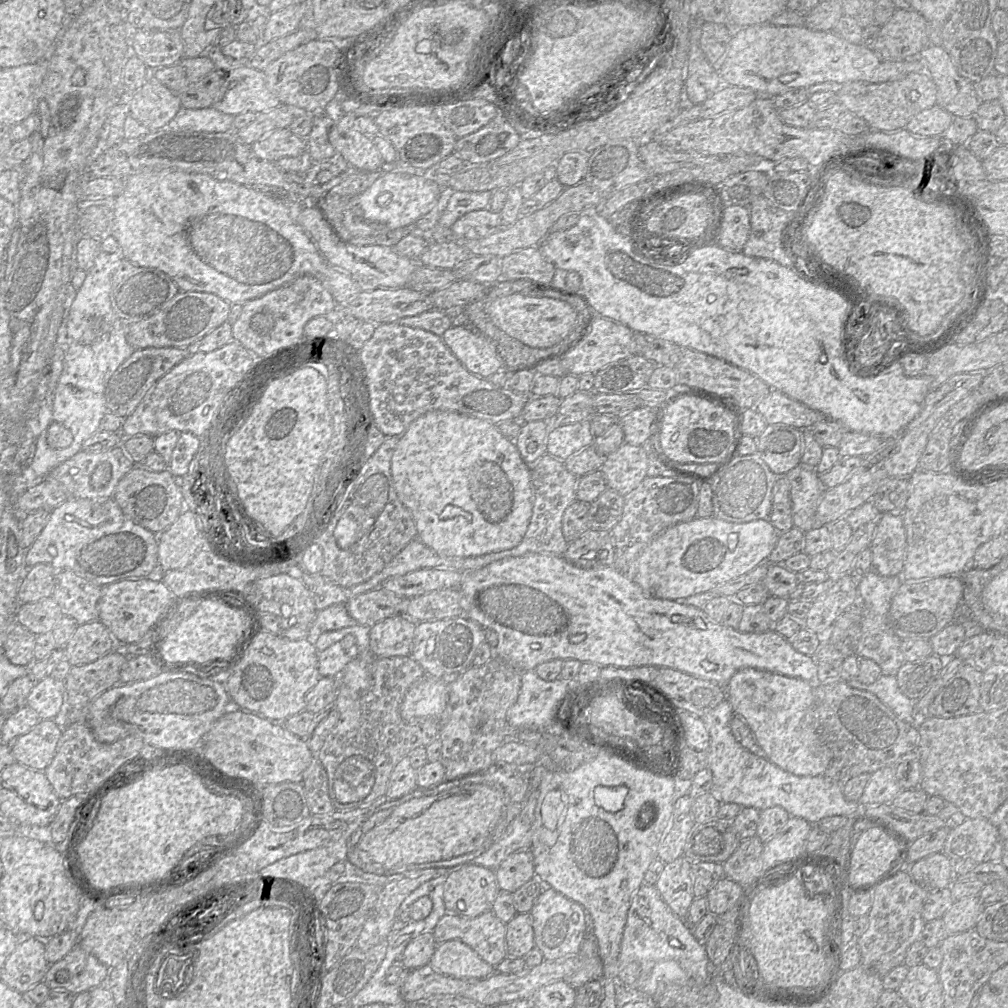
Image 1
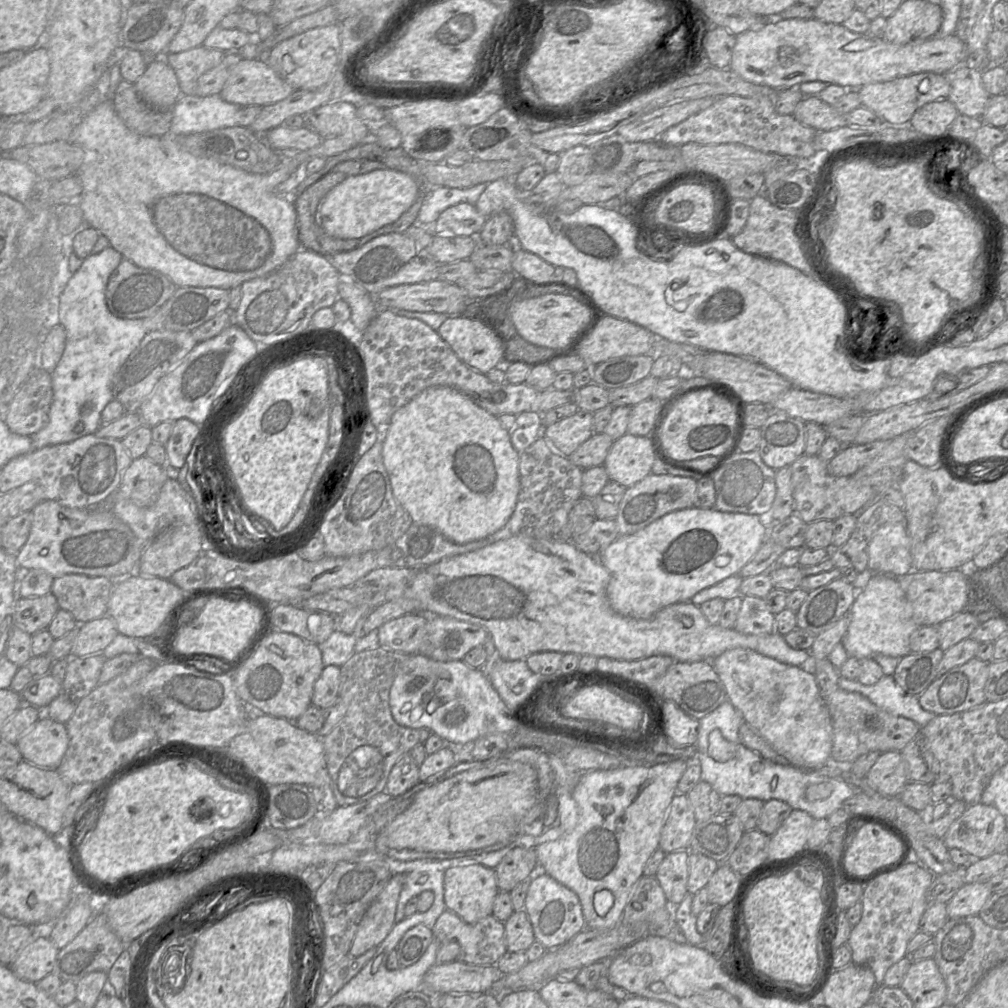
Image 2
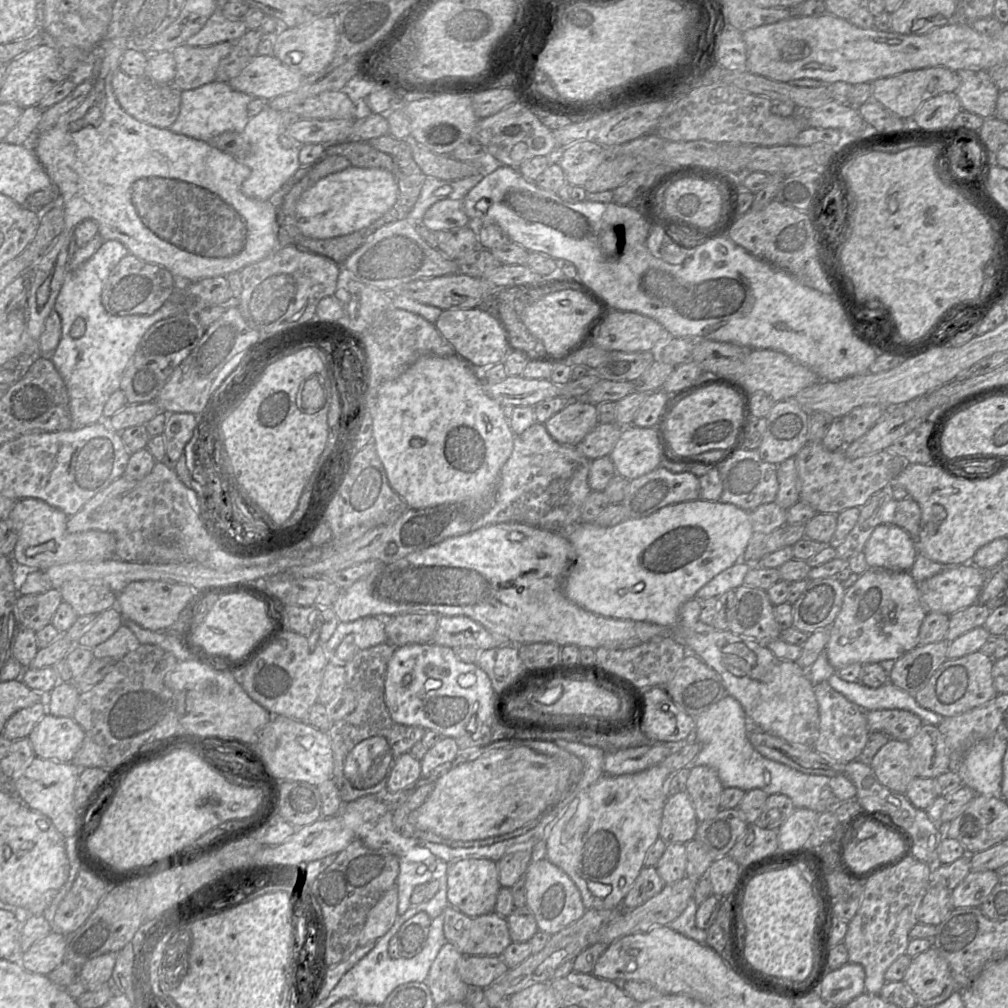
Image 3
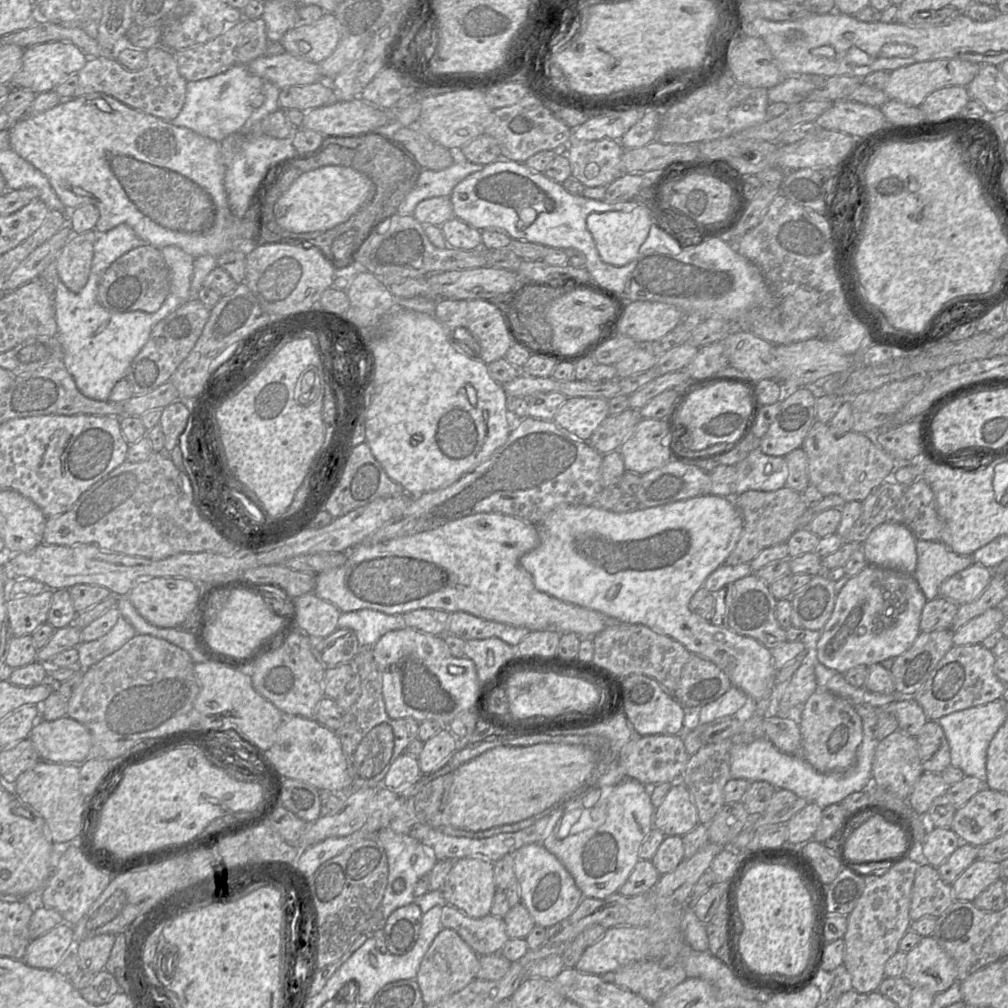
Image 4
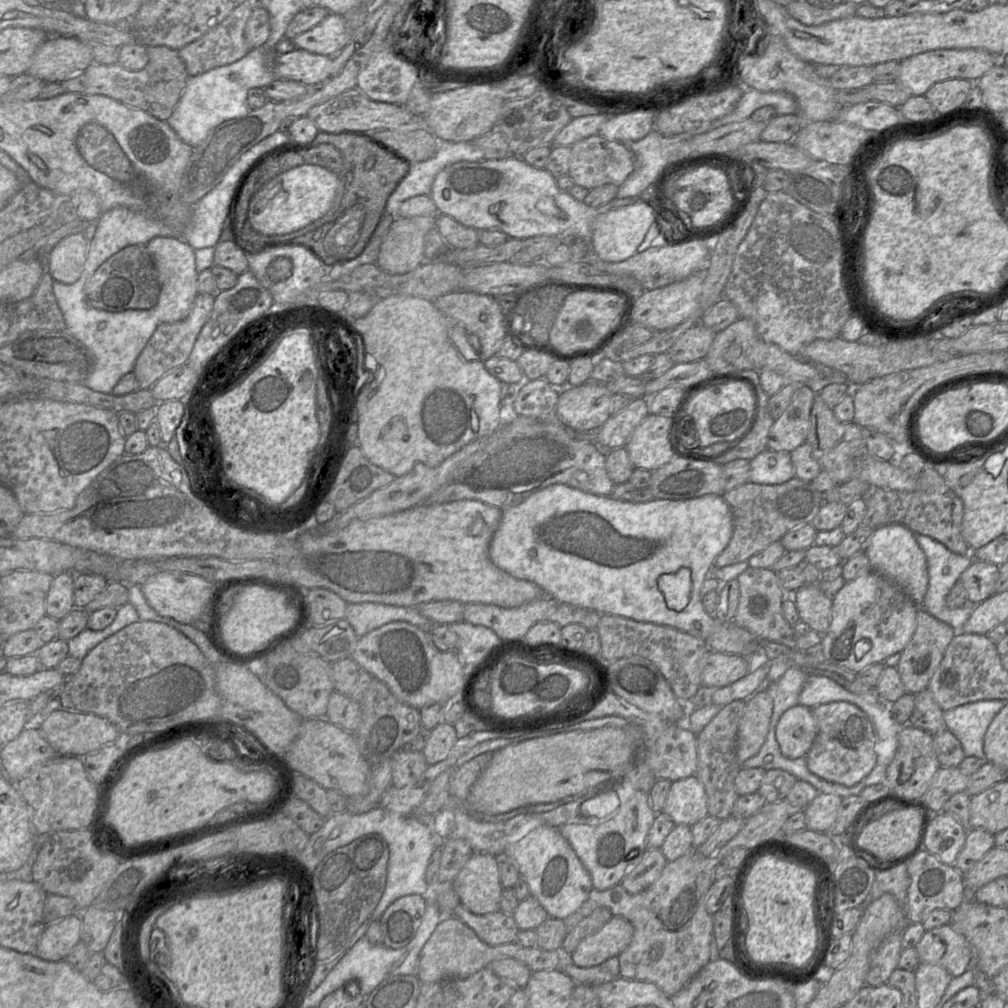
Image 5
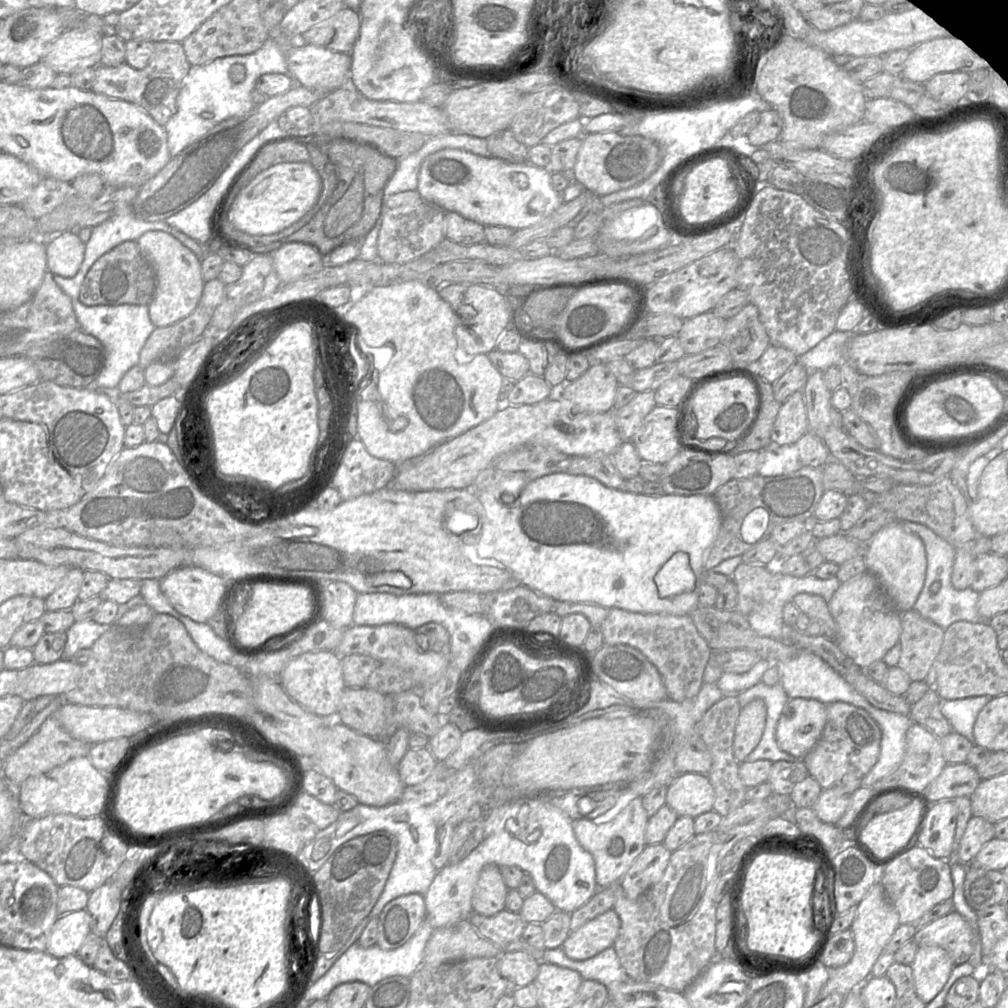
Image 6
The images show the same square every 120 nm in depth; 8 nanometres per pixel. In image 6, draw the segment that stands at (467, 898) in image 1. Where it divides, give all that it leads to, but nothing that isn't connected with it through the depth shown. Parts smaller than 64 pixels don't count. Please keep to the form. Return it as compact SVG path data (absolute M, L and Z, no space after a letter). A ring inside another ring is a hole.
M496 864L486 865L479 874L473 892L473 912L492 916L506 909L505 902L508 890L500 866Z

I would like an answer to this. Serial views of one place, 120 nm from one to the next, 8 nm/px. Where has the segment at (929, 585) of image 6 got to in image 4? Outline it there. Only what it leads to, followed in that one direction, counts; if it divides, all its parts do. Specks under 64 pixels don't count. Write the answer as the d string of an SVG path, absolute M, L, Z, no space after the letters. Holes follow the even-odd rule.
M917 540L914 577L927 601L939 596L943 581L974 564L970 555L959 555L943 542Z

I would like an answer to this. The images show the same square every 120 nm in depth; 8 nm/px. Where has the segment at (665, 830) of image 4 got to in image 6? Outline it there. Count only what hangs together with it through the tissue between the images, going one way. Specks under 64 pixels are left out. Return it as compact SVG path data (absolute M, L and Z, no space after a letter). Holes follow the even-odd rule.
M681 773L668 786L666 805L678 817L697 816L713 810L714 789L705 774Z

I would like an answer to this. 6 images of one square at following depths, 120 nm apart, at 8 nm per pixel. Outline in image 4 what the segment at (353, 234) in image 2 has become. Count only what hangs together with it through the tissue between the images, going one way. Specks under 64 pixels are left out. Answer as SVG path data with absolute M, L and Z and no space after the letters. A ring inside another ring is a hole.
M329 165L295 178L273 206L276 225L288 232L325 232L347 221L370 198L371 179L353 167Z

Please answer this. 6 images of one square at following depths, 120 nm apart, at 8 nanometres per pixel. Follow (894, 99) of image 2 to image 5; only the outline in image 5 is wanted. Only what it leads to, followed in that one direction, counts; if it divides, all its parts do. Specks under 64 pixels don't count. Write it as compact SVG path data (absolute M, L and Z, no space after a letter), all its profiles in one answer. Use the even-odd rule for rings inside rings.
M938 49L910 56L900 62L898 82L909 89L910 94L922 96L935 83L948 79L966 79L977 82L990 71L1002 57L983 49Z

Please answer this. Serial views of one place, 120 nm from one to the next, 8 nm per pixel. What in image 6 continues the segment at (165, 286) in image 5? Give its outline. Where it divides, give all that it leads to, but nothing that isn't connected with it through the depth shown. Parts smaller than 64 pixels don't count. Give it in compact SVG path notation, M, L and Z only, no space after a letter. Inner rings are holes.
M147 231L136 243L155 272L155 292L148 305L149 317L153 325L166 327L188 317L198 305L204 288L201 259L175 237L164 231Z

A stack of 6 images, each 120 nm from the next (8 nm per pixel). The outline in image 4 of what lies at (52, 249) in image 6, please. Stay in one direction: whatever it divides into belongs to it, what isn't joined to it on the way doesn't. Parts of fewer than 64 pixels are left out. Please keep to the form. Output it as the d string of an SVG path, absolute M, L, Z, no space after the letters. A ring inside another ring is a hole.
M92 230L72 235L55 259L59 280L74 293L80 292L87 283L96 233Z

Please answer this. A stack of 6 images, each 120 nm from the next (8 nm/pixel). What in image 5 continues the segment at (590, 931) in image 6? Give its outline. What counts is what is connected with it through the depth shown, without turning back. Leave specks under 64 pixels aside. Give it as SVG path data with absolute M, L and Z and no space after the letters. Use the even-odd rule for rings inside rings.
M612 916L598 931L580 941L570 955L570 961L583 968L600 965L623 952L632 935L633 926L627 919Z

